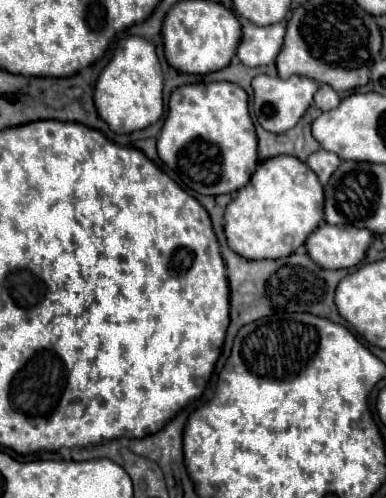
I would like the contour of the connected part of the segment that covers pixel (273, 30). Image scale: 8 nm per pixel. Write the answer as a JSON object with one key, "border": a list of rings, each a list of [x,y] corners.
{"border":[[[244,22],[242,28],[242,42],[238,46],[238,58],[246,66],[266,66],[272,64],[282,48],[286,24],[272,24],[272,26],[256,26]]]}

